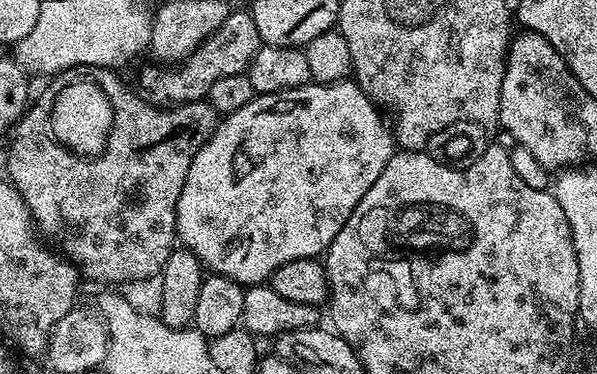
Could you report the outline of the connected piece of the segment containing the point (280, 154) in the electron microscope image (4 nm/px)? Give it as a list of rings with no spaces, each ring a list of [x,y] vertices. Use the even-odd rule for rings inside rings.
[[[354,80],[334,82],[328,86],[308,84],[301,88],[282,90],[276,94],[261,94],[255,97],[245,108],[237,108],[237,112],[226,115],[213,132],[213,136],[193,156],[193,164],[189,164],[189,176],[185,176],[185,188],[181,188],[181,200],[177,200],[177,220],[175,232],[178,241],[186,249],[191,250],[199,258],[199,263],[210,273],[220,274],[244,287],[258,286],[266,283],[271,274],[281,264],[289,264],[302,258],[319,258],[326,251],[327,245],[341,232],[347,217],[361,204],[361,196],[373,188],[377,176],[389,164],[391,155],[396,153],[397,143],[392,127],[383,123],[380,107],[371,101],[359,83]]]

